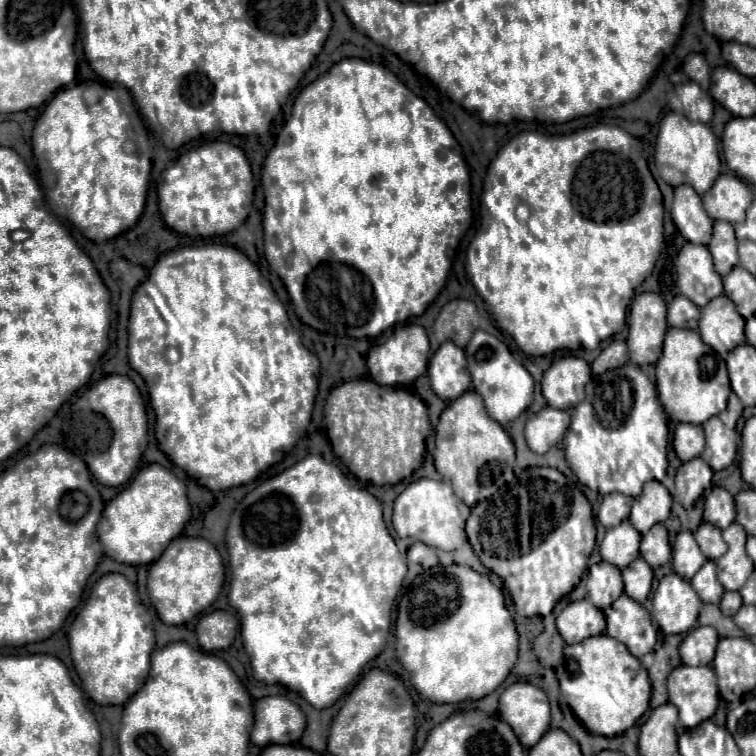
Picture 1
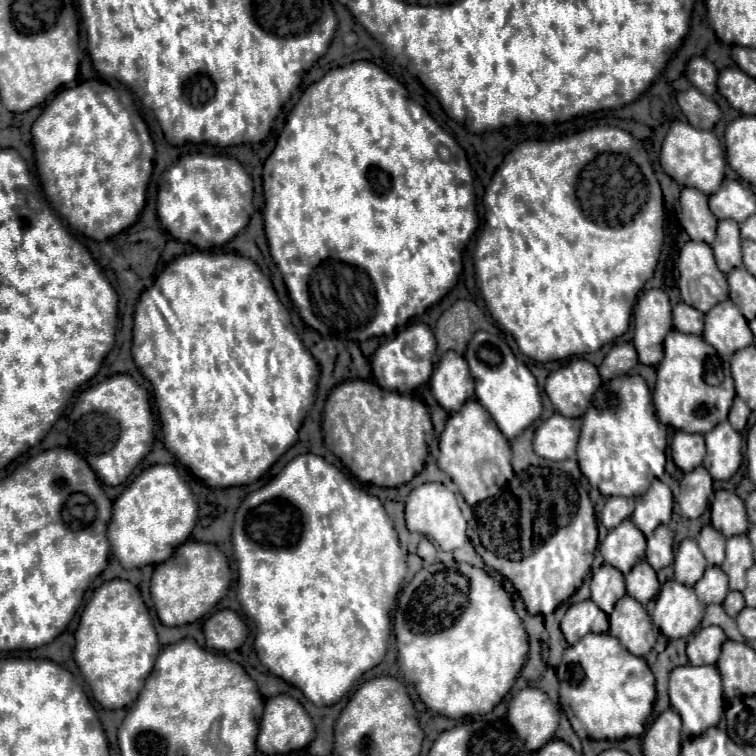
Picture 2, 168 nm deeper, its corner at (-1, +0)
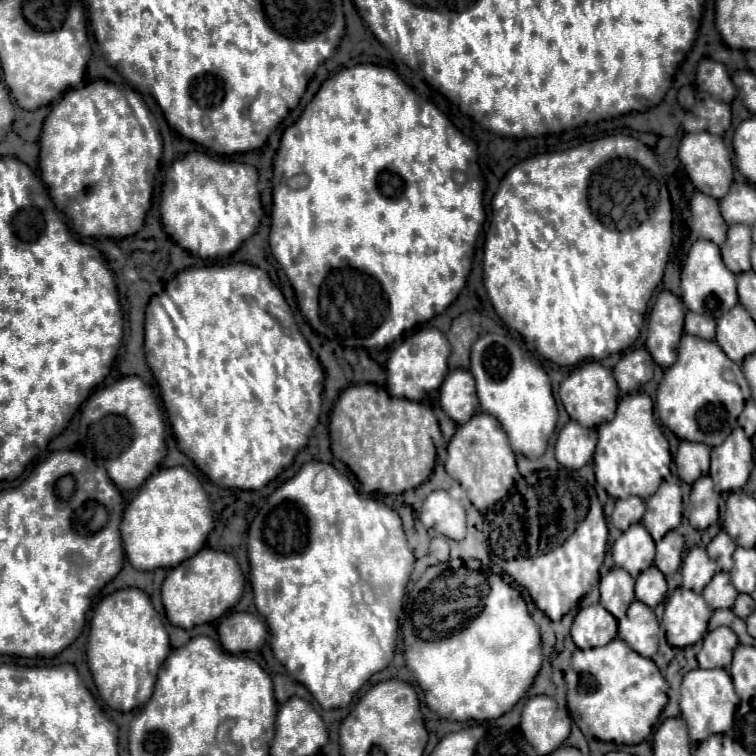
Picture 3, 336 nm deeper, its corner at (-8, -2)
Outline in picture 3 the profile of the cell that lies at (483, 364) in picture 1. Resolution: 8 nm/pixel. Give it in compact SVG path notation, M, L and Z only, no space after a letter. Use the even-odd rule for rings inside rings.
M483 334L473 344L471 374L477 382L481 410L499 418L515 454L523 454L531 460L539 458L557 424L557 404L551 394L549 376L523 356L511 338L501 334Z

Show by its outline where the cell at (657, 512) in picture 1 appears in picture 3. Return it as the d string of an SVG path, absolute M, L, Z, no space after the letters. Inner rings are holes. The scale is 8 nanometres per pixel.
M663 482L659 490L645 500L647 512L643 516L643 526L649 530L649 534L659 540L667 530L673 530L681 522L681 486L675 482Z

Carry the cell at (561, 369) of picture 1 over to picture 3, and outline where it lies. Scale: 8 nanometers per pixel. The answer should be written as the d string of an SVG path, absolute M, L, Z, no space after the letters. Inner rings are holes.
M587 362L575 368L559 386L559 398L571 416L571 420L595 428L599 422L609 422L615 416L615 406L619 398L619 388L615 386L615 378L611 378L611 370L601 366L599 362Z

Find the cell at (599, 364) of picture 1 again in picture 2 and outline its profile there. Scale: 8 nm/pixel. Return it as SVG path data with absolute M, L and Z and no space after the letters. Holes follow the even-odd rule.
M616 344L600 364L602 380L612 380L612 376L628 374L636 366L636 348L632 344Z

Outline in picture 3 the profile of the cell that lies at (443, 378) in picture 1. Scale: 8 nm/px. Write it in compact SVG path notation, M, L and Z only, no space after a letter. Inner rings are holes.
M465 368L451 370L443 380L439 394L441 394L441 408L457 424L467 422L467 418L471 418L471 414L477 412L479 402L475 394L475 378Z

